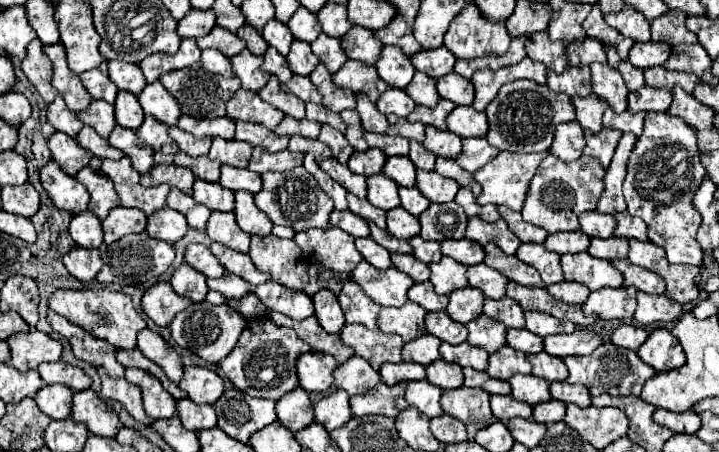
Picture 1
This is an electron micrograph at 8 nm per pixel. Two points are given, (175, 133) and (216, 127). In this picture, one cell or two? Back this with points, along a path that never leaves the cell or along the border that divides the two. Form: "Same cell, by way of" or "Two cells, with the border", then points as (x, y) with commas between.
Two cells, with the border (177, 126), (180, 129), (183, 129), (184, 131), (187, 131), (188, 133), (195, 135), (196, 137), (200, 138), (210, 136), (212, 138)

